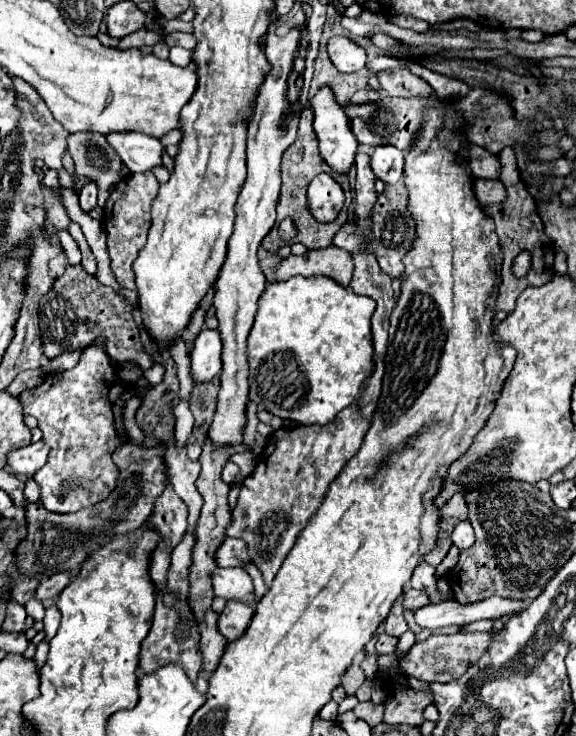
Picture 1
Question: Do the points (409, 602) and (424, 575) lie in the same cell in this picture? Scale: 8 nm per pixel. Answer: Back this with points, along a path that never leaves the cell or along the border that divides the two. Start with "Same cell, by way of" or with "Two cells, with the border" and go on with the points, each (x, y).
Two cells, with the border (408, 585), (412, 587), (412, 589), (425, 591), (430, 596), (430, 599), (432, 601)

